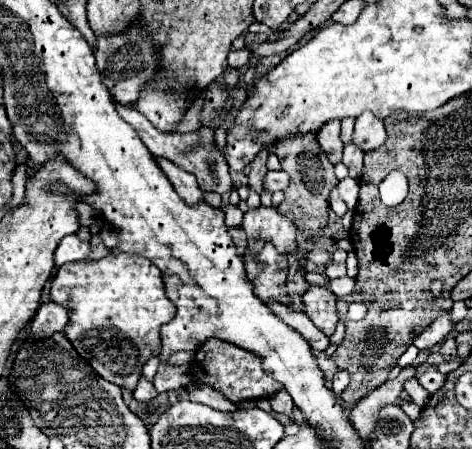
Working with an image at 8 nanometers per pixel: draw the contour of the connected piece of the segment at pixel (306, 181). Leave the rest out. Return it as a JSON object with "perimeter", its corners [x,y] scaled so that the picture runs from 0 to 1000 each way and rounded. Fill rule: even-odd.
{"perimeter":[[[667,298],[655,303],[621,303],[612,312],[600,312],[595,321],[583,321],[583,343],[600,370],[600,379],[612,388],[617,405],[604,419],[604,445],[587,468],[612,486],[650,535],[676,530],[680,512],[693,503],[697,486],[697,432],[714,414],[714,392],[706,383],[706,365],[693,356],[693,347],[672,325]],[[633,468],[633,472],[621,472]]]}

